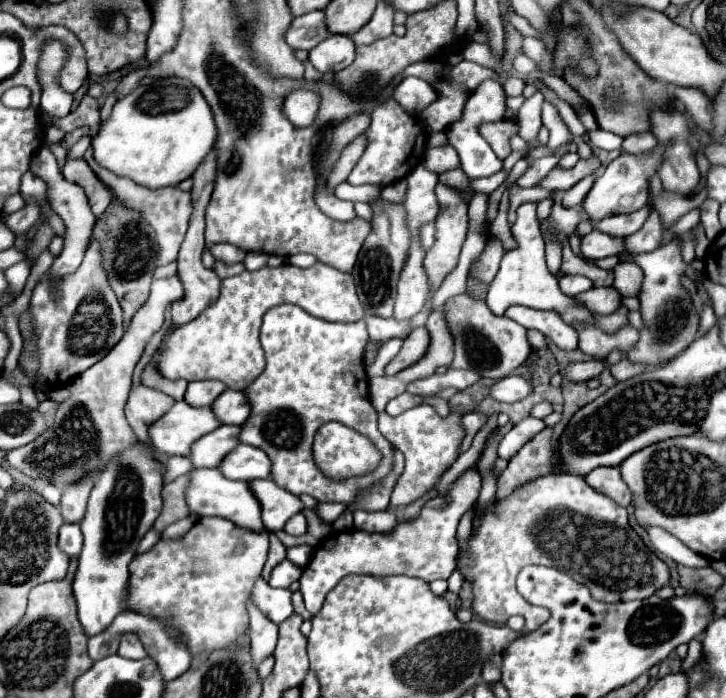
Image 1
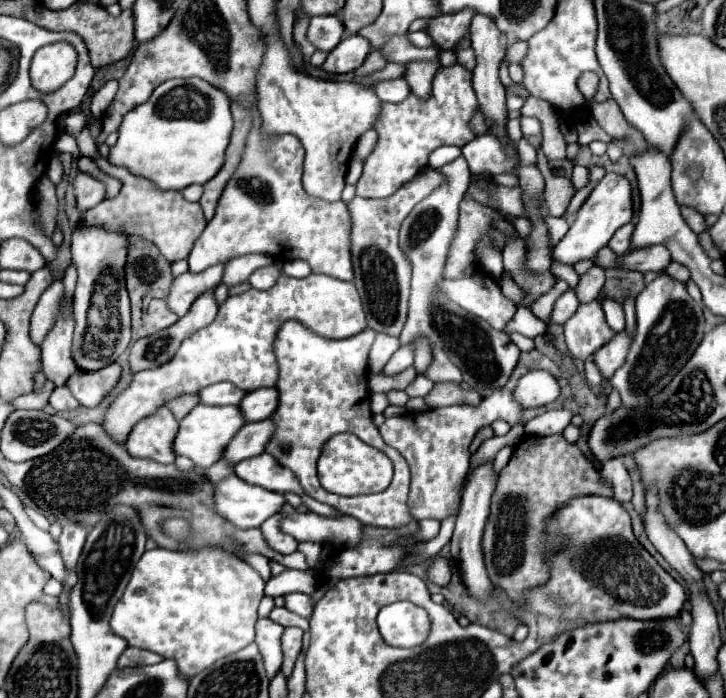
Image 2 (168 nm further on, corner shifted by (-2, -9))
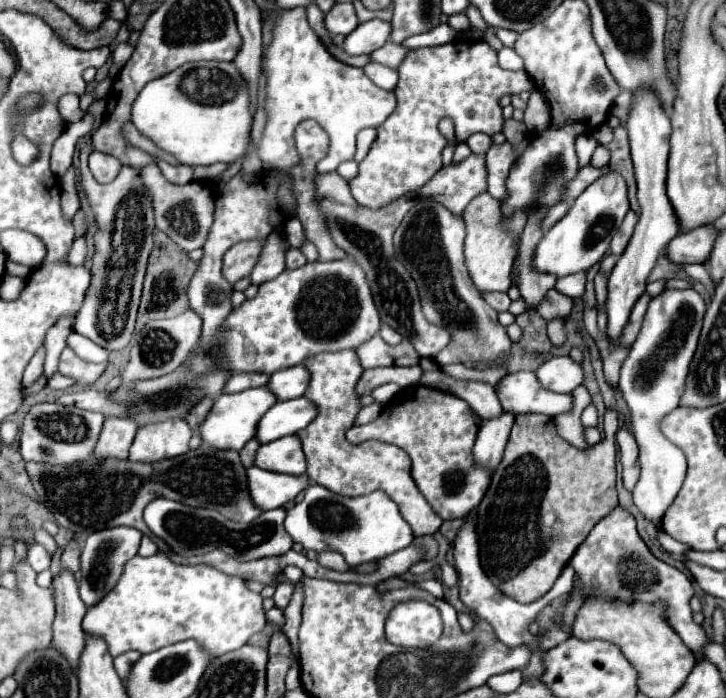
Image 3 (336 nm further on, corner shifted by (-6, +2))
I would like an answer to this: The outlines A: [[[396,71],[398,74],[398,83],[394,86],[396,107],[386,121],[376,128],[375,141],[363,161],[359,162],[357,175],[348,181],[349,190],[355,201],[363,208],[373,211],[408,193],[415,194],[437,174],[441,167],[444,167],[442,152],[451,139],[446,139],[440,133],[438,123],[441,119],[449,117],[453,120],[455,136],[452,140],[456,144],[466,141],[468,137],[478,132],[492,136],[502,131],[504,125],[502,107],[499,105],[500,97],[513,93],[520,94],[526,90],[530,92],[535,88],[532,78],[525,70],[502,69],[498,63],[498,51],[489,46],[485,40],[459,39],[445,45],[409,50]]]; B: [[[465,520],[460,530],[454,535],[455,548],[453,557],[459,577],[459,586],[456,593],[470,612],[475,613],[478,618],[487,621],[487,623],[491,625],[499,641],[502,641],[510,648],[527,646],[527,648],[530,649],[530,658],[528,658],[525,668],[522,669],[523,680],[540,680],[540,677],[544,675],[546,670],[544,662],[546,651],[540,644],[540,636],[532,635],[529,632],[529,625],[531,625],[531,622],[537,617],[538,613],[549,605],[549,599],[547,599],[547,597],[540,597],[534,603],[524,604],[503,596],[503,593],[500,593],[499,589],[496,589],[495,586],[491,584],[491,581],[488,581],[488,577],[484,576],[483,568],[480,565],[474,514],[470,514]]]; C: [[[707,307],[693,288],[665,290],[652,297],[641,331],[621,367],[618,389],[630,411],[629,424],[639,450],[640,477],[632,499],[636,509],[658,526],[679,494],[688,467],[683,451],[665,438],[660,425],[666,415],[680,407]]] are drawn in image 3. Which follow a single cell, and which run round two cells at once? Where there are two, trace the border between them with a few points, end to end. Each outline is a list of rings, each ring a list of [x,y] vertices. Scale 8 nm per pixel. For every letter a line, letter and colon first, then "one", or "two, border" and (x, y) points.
A: one
B: one
C: one

